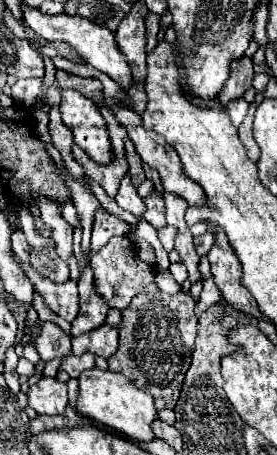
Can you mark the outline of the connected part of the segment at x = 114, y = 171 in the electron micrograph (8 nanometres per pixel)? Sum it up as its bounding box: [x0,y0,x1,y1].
[71,146,127,196]

